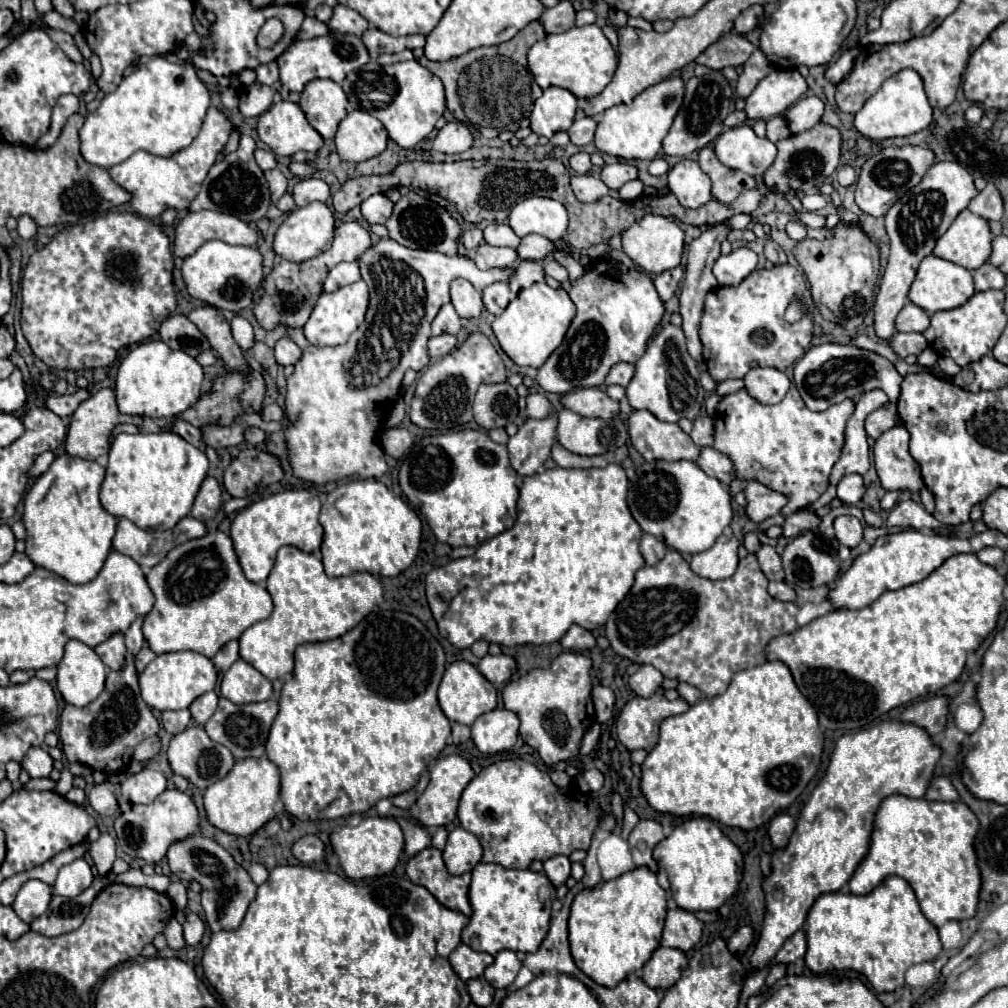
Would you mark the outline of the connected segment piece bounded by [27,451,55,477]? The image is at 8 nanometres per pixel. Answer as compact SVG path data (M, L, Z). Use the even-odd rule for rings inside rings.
M47 451L47 453L41 453L39 457L35 457L35 461L33 461L33 465L31 465L31 469L29 469L29 477L39 477L39 475L43 475L47 469L49 469L49 465L53 463L53 459L55 459L55 455L51 453L51 451Z

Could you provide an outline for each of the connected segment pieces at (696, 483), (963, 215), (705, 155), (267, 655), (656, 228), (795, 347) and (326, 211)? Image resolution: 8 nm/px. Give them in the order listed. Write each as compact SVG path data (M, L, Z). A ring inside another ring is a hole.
M651 461L651 463L643 463L641 467L635 467L633 471L629 471L629 495L627 495L627 505L631 515L635 517L635 521L641 525L641 529L645 533L655 535L657 539L661 539L665 545L673 547L679 553L701 553L707 551L715 539L723 533L723 529L731 523L733 511L731 511L731 495L723 489L723 485L709 477L707 473L703 473L699 469L697 463L693 461Z
M963 209L951 227L937 239L933 255L973 271L989 259L991 239L989 223L969 209Z
M711 147L699 151L699 167L713 181L713 197L723 203L731 203L739 193L755 187L755 179L751 175L725 167Z
M295 547L277 551L275 567L267 577L267 591L273 597L275 609L267 619L241 633L239 655L271 681L291 673L297 645L337 639L367 617L375 605L383 603L381 583L371 573L327 577L319 559Z
M645 215L641 221L633 223L621 237L623 241L623 251L629 255L629 259L639 265L647 273L663 273L667 269L673 269L681 263L681 253L683 253L683 231L679 225L661 215Z
M791 265L757 269L739 285L717 287L707 295L699 337L705 349L703 359L715 383L741 379L755 365L785 371L799 357L803 357L813 337L813 323L809 315L793 325L783 319L783 313L795 295L805 295L805 281Z
M311 203L307 207L299 207L293 209L285 221L279 225L275 239L273 239L273 251L277 255L281 255L287 261L305 261L311 257L317 257L319 253L327 251L331 247L333 241L333 233L335 233L335 219L331 209L325 203Z

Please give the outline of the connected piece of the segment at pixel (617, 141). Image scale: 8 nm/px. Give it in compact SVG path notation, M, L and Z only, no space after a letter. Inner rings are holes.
M669 77L643 93L639 93L631 105L615 105L607 109L595 131L595 147L601 153L621 157L621 159L655 159L661 151L661 141L667 135L685 95L685 83L681 77Z

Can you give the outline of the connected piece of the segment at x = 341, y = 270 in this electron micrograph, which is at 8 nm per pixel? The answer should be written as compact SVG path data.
M351 261L351 263L339 263L335 265L331 271L329 271L329 277L325 281L325 291L331 293L343 285L349 285L349 283L355 283L361 279L361 273L359 273L359 263L357 261Z

